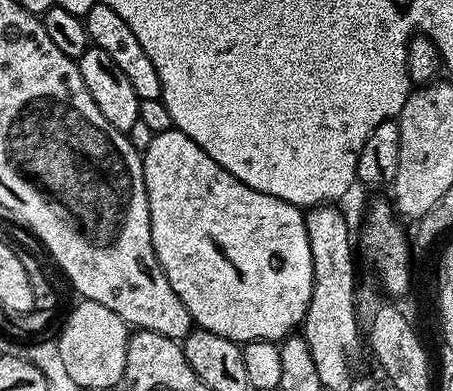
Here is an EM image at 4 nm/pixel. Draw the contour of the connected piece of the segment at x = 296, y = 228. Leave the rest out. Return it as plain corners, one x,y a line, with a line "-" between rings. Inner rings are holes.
174,128
157,134
149,144
149,148
142,151
143,179
145,180
145,192
149,200
149,220
151,221
151,239
157,260
181,304
185,304
187,311
191,313
192,323
198,329
208,330
222,338
228,338
230,342
244,343
265,340
278,343
287,337
296,328
302,327
303,318
307,315
309,298
313,292
313,252
309,252
309,232
305,232
305,214
302,209
277,196
269,196
265,192
257,192
249,188
237,176
233,176
217,160
213,160
202,150
196,142
189,140
180,130

